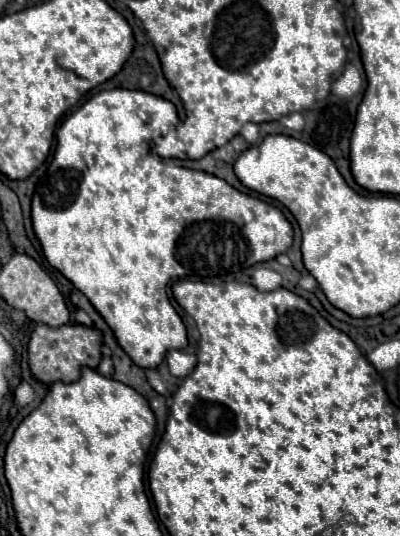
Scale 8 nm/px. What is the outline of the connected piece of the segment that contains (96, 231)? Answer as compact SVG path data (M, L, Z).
M111 89L111 91L101 91L101 93L93 95L77 111L73 111L63 121L63 125L59 127L53 163L47 169L45 181L41 185L37 185L37 191L33 195L33 205L31 205L33 227L35 227L35 233L41 241L41 247L43 247L47 261L55 269L59 269L79 291L83 291L87 295L87 299L93 303L93 307L103 315L107 325L113 329L119 345L125 349L125 353L139 367L157 367L169 349L187 347L187 329L185 329L181 317L177 315L177 311L171 307L169 297L167 297L167 285L173 279L181 279L181 277L205 279L205 277L225 277L231 273L239 273L239 271L243 271L255 263L275 259L279 253L285 253L293 243L293 227L287 221L287 217L275 205L265 203L263 199L245 195L245 193L237 191L235 187L231 187L227 181L223 181L211 173L193 171L193 169L187 169L181 165L173 165L169 161L159 159L155 153L149 153L149 135L153 135L151 125L159 125L161 121L163 123L179 123L179 115L177 115L177 109L171 101L157 97L153 93L129 91L129 89Z

